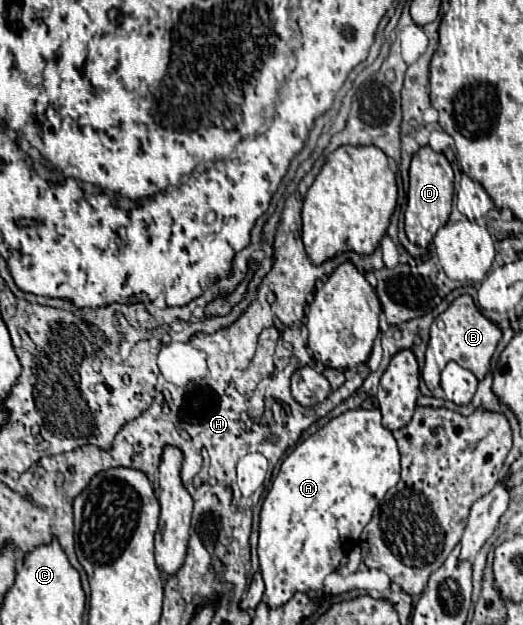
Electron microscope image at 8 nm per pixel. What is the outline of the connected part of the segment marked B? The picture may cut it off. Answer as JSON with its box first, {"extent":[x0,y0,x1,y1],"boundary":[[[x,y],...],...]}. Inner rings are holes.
{"extent":[421,295,501,391],"boundary":[[[469,295],[457,297],[449,305],[449,309],[445,313],[441,313],[431,325],[429,347],[433,349],[435,357],[425,355],[425,367],[421,371],[427,389],[435,391],[439,387],[439,369],[443,369],[449,361],[455,361],[455,363],[467,367],[477,379],[483,379],[485,373],[489,371],[489,363],[491,363],[491,357],[495,353],[499,339],[501,339],[501,329],[481,315],[481,311],[475,307],[473,299]]]}

